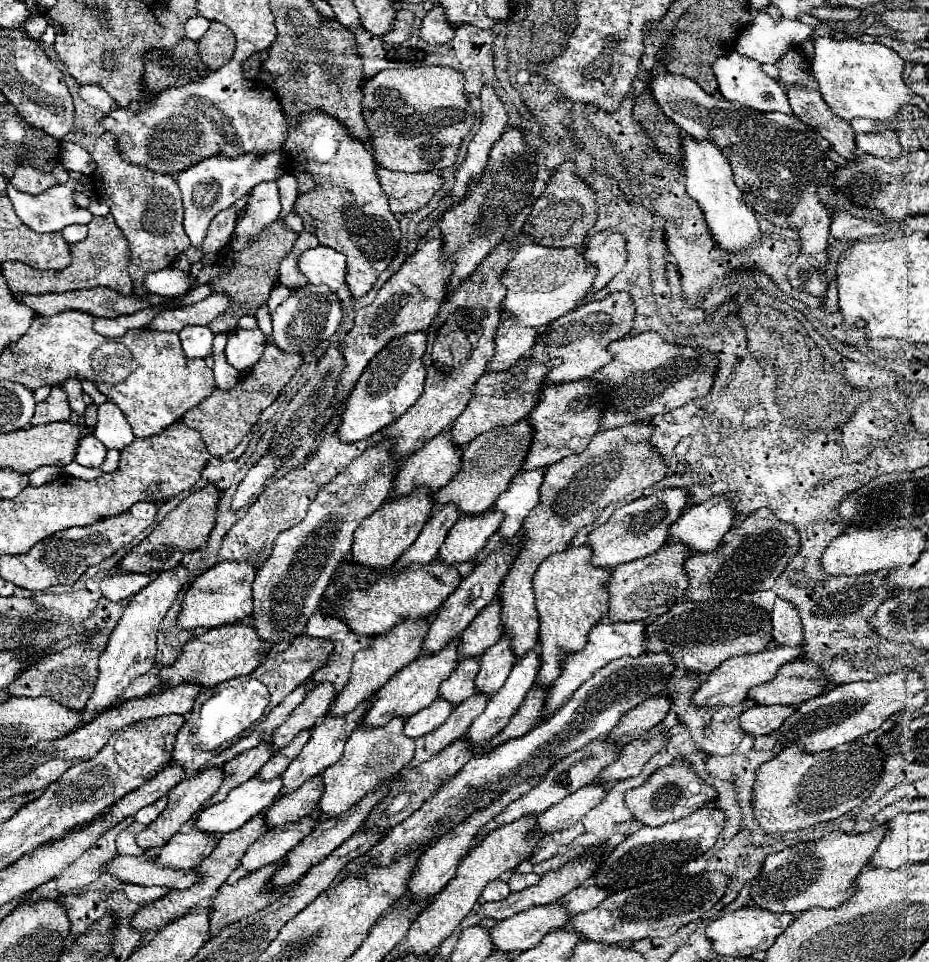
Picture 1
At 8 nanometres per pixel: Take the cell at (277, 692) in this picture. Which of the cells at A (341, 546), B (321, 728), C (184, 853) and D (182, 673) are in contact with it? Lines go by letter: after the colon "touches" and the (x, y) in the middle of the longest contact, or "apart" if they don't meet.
A: touches (292, 639)
B: apart
C: apart
D: touches (257, 665)

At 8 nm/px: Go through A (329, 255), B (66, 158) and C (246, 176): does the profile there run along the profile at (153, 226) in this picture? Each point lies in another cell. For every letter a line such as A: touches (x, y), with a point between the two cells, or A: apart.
A: apart
B: touches (95, 164)
C: touches (182, 211)

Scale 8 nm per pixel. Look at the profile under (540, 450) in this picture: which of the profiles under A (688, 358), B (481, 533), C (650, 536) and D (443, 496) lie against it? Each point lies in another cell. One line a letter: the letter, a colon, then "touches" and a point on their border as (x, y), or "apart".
A: touches (602, 400)
B: apart
C: apart
D: touches (529, 443)

